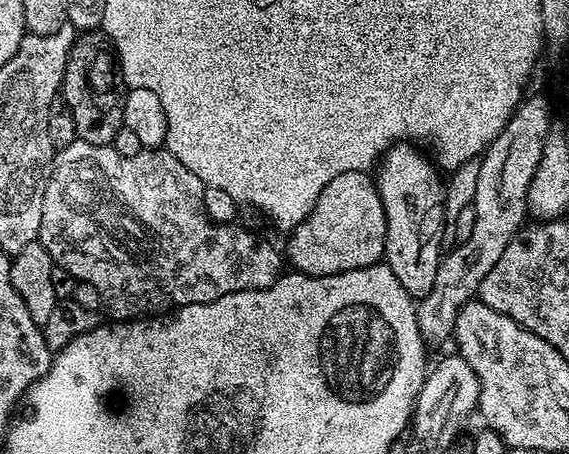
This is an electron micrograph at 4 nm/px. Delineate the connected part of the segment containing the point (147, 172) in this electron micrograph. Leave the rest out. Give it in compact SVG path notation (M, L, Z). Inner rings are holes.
M77 141L74 144L70 144L66 148L56 150L52 160L52 171L48 177L48 187L46 188L46 196L44 197L44 207L42 208L42 224L40 225L40 237L39 242L42 244L42 248L46 248L46 252L52 257L53 263L62 268L66 268L66 272L70 272L70 276L74 276L77 282L85 282L91 284L98 296L102 296L104 301L103 309L109 310L112 313L111 317L116 320L135 320L137 318L143 318L145 316L160 316L165 312L171 312L181 306L189 306L190 304L206 304L207 302L213 302L218 300L222 296L230 296L234 292L242 292L243 290L265 290L270 288L277 280L280 279L282 273L282 267L280 267L280 258L282 262L282 254L275 250L266 239L256 239L254 235L248 230L243 230L240 226L219 226L216 222L211 222L208 219L208 210L204 207L204 193L206 193L206 187L202 180L198 180L198 176L194 176L194 172L190 172L190 168L186 168L186 164L182 164L182 160L177 158L168 151L166 148L159 149L145 149L143 148L136 156L122 156L115 151L113 145L111 146L95 146L94 144L86 144L82 141Z

